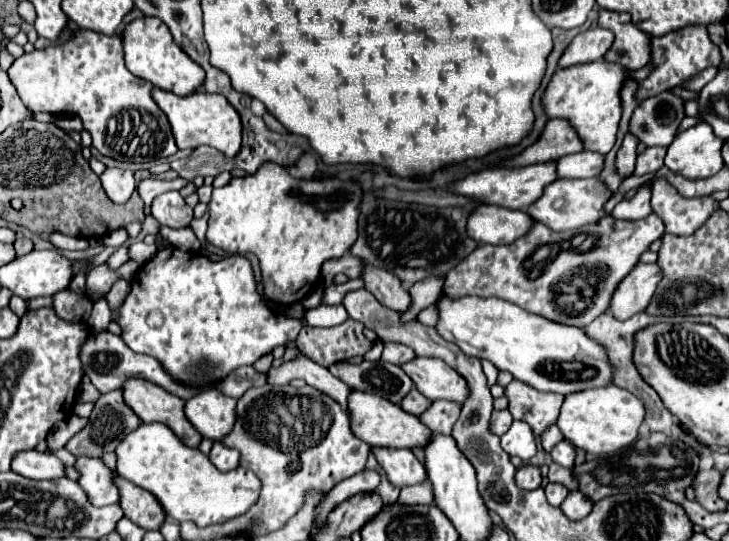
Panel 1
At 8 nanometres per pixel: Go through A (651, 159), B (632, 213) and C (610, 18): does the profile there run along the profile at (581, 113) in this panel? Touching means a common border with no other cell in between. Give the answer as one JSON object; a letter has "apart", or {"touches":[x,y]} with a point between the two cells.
{"A":"apart","B":"apart","C":{"touches":[615,63]}}

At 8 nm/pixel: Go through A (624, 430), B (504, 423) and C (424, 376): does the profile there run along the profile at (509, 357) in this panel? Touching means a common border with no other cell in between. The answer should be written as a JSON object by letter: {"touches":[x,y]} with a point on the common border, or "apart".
{"A":{"touches":[587,388]},"B":"apart","C":"apart"}

